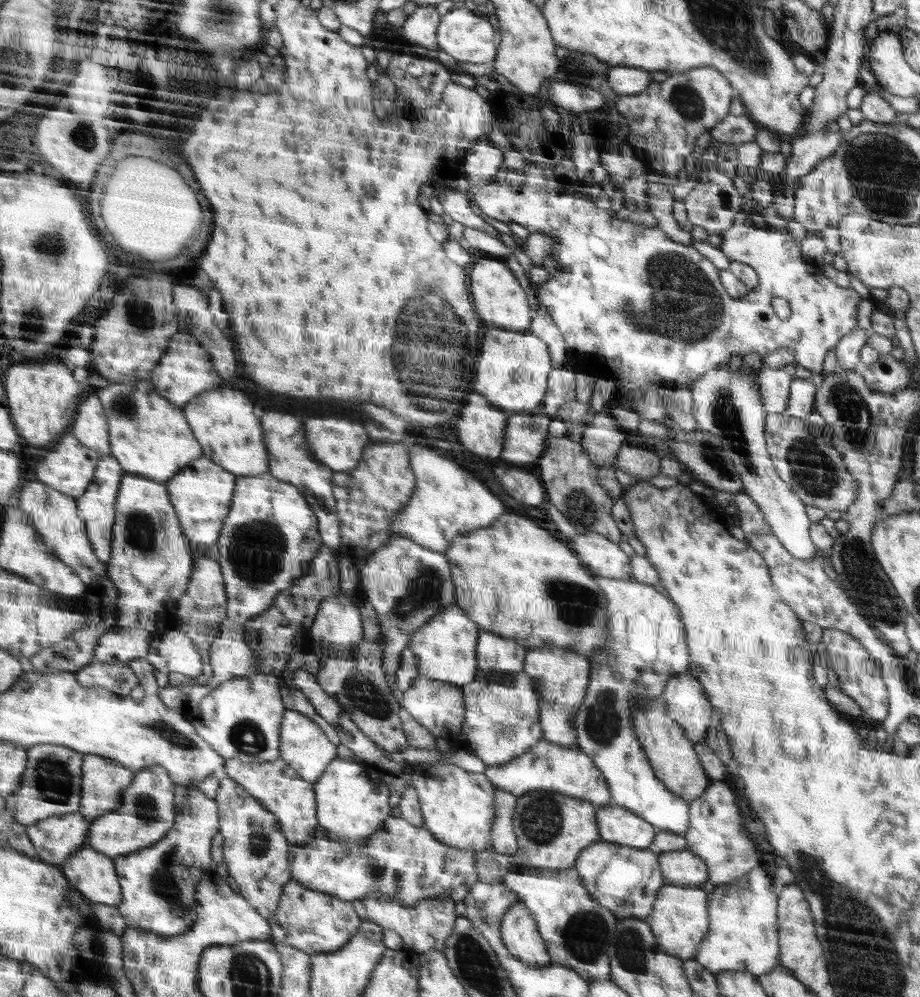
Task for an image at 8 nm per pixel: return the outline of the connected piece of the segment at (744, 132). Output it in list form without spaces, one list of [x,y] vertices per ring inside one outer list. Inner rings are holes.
[[[747,114],[742,116],[726,116],[714,128],[709,130],[709,135],[720,143],[728,143],[738,148],[743,142],[755,140],[758,126],[752,123],[752,118]]]

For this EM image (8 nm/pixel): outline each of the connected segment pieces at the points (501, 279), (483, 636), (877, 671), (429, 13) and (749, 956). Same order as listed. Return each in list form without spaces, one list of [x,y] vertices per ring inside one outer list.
[[[477,256],[471,271],[471,282],[472,296],[476,296],[475,307],[486,326],[500,326],[513,331],[529,330],[528,326],[533,318],[530,318],[526,296],[514,274],[502,262],[498,262],[498,258],[488,256],[480,260],[480,256]]]
[[[490,631],[479,633],[478,665],[482,670],[510,670],[520,673],[524,670],[526,648],[508,637],[492,634]]]
[[[828,627],[823,629],[821,642],[826,645],[827,668],[833,670],[838,677],[838,687],[844,694],[854,699],[866,717],[883,721],[890,714],[890,694],[883,680],[882,665],[873,657],[863,644],[846,632]]]
[[[435,5],[418,6],[414,13],[408,16],[402,27],[402,35],[408,44],[419,45],[437,52],[437,29],[441,20]]]
[[[760,868],[752,869],[734,882],[716,886],[710,894],[712,932],[705,936],[708,940],[701,942],[697,953],[700,956],[694,959],[714,976],[725,971],[746,972],[756,977],[768,975],[778,964],[776,900],[779,898],[772,890],[770,876]]]

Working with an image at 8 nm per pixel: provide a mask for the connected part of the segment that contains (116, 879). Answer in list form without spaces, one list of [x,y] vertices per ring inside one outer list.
[[[89,845],[72,855],[61,867],[71,886],[88,900],[112,906],[123,903],[123,884],[111,856]]]

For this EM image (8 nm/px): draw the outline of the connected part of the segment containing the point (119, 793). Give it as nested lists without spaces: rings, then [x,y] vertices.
[[[87,755],[85,759],[83,807],[80,812],[94,822],[122,807],[137,772],[117,760]]]

